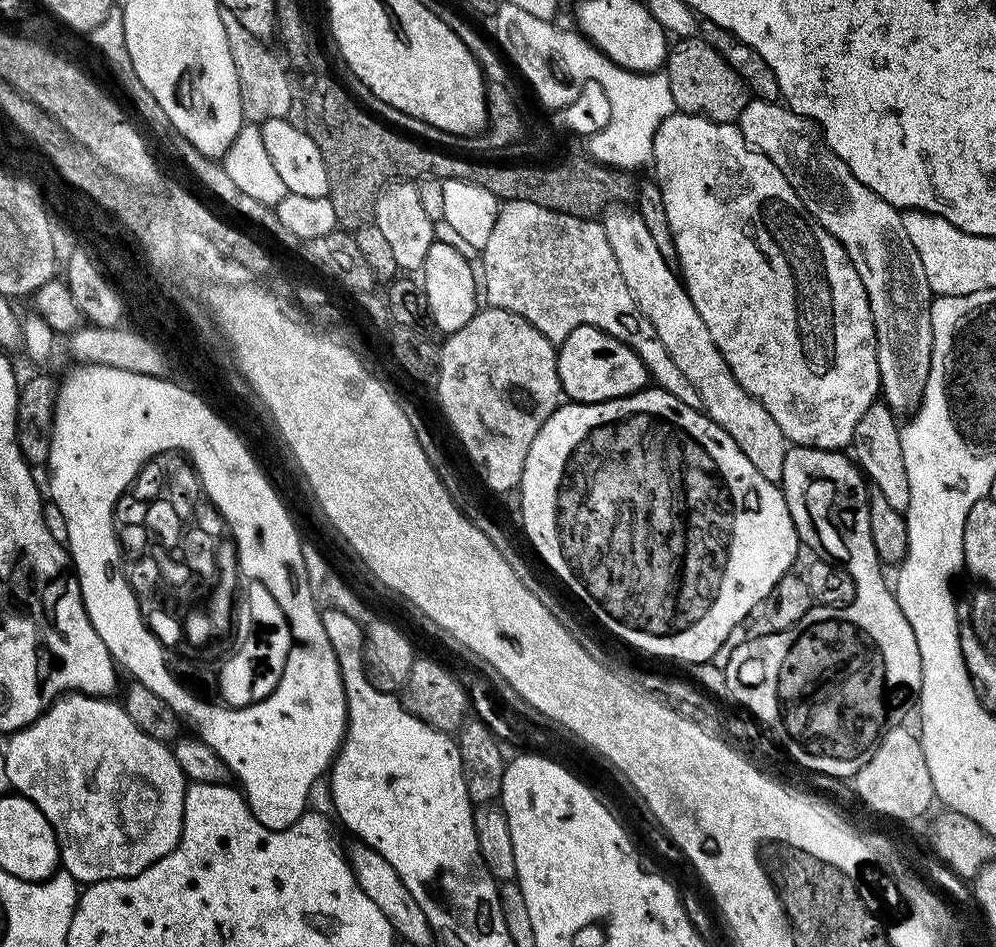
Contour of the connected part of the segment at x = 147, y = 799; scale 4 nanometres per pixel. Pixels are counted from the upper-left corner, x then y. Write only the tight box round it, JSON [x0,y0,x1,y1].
[2,692,188,885]

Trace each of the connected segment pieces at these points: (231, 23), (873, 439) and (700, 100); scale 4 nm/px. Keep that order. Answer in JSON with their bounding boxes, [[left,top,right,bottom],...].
[[221,8,292,126],[850,402,910,513],[666,38,750,124]]

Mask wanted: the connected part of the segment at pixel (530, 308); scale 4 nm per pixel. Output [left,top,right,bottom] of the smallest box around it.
[482,200,701,407]

